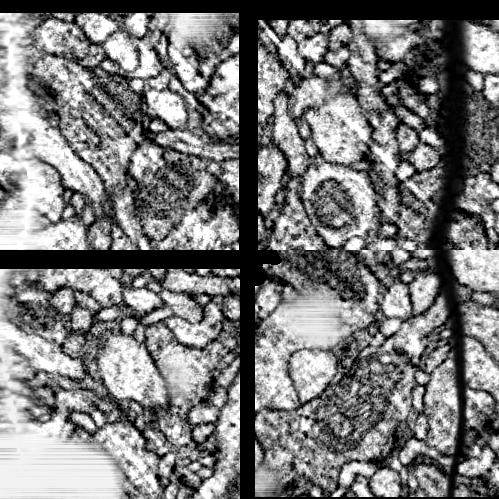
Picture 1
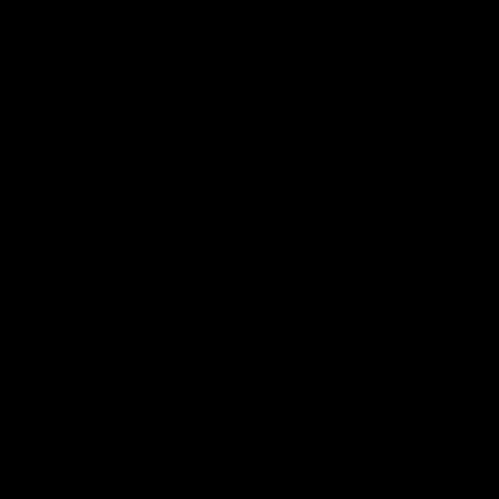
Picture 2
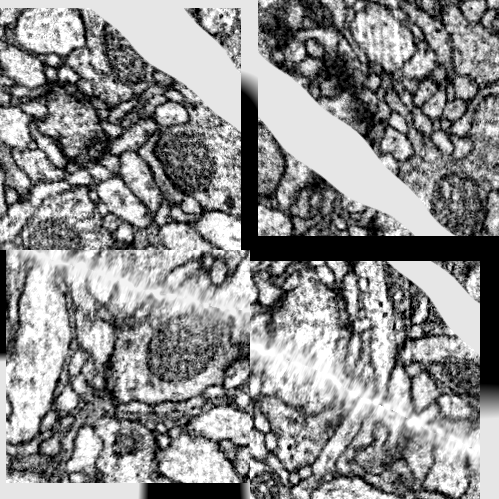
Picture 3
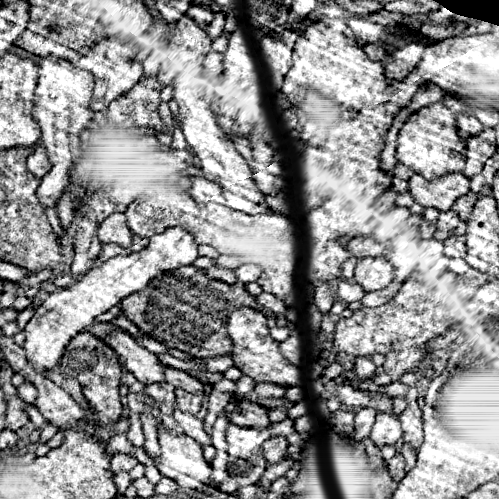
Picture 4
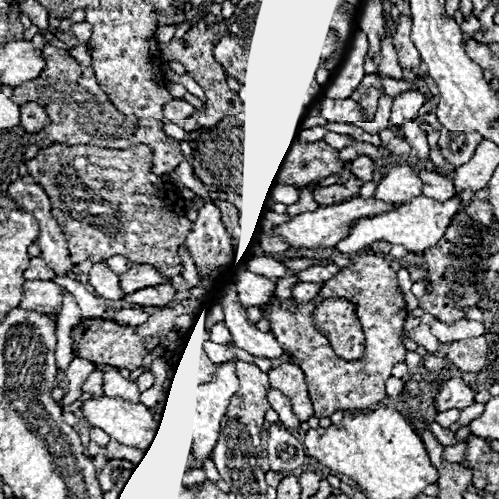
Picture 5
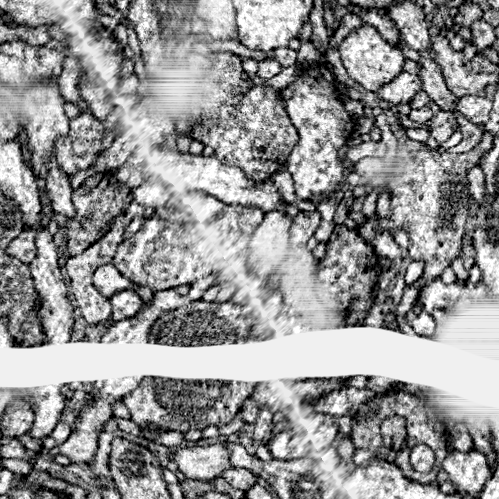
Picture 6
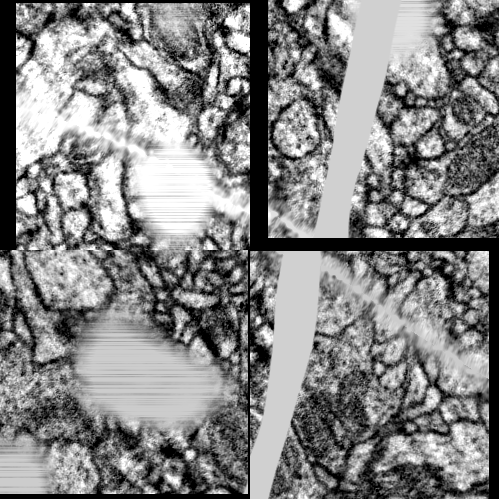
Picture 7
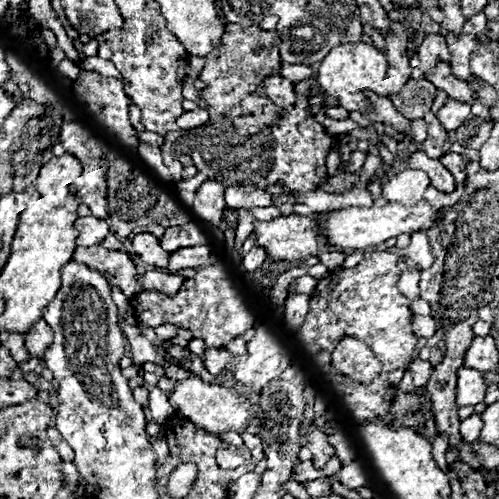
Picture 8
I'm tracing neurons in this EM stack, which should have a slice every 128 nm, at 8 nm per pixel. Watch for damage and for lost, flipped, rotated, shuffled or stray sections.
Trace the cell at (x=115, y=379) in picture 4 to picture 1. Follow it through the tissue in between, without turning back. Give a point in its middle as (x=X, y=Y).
(x=187, y=369)

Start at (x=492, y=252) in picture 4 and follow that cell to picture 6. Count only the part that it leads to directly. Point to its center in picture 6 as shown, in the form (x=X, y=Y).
(x=434, y=85)

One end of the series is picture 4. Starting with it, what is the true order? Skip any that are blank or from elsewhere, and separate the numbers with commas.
4, 6, 3, 1, 8, 5, 7

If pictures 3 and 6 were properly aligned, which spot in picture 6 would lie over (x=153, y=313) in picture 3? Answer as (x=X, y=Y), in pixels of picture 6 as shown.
(x=157, y=314)

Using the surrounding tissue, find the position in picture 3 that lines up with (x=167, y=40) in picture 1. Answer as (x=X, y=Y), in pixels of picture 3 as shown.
(x=64, y=319)

